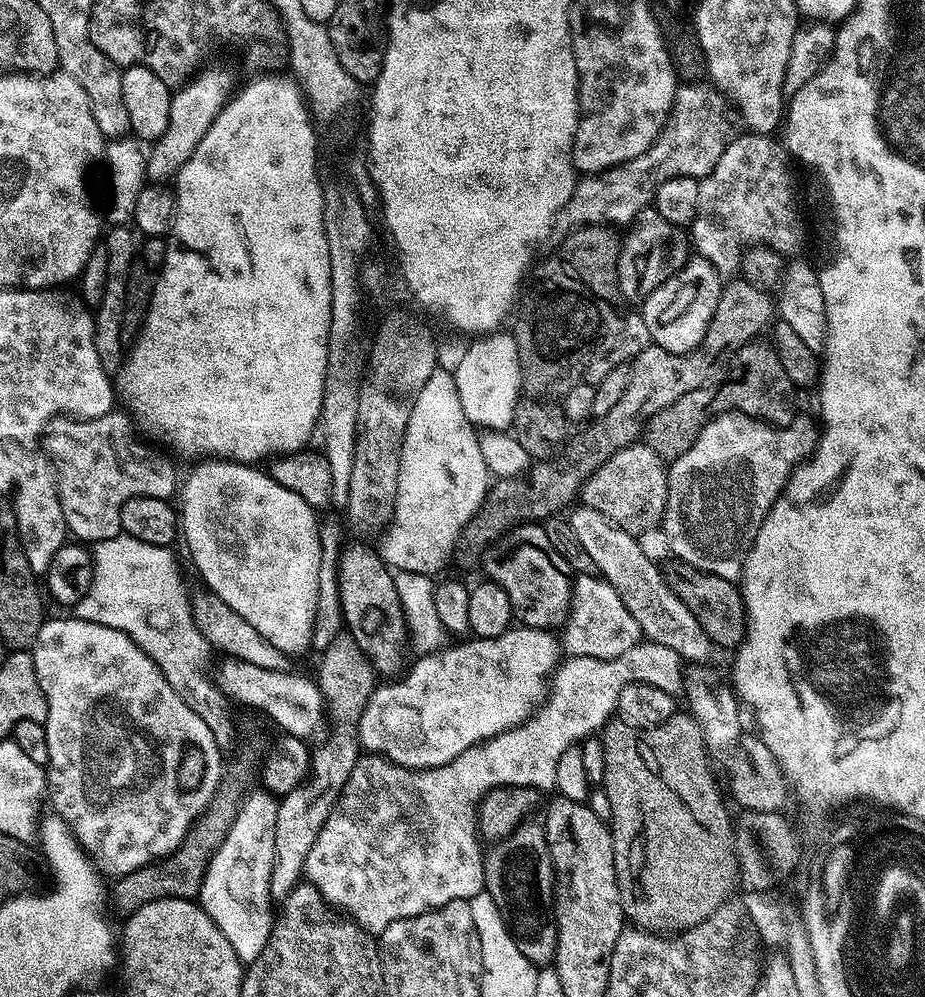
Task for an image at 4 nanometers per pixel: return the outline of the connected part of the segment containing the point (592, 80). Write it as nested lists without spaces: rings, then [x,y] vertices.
[[[662,50],[660,60],[640,62],[636,56],[620,56],[620,66],[576,66],[576,77],[580,85],[580,121],[572,147],[572,165],[580,174],[599,174],[609,168],[625,164],[626,158],[634,159],[634,154],[641,156],[660,136],[664,123],[672,113],[670,98],[676,97],[678,77],[676,67],[668,50]]]

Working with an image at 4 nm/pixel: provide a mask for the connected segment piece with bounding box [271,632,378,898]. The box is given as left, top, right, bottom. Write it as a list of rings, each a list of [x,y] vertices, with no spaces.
[[[341,632],[321,653],[316,681],[324,698],[330,732],[328,738],[313,750],[309,759],[308,779],[290,794],[281,797],[277,812],[276,862],[271,878],[273,897],[283,898],[301,883],[306,854],[321,832],[326,818],[332,813],[341,791],[353,773],[360,757],[359,724],[378,686],[378,673],[352,636]]]

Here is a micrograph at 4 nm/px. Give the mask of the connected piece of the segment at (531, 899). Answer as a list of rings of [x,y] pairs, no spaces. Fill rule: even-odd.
[[[546,835],[536,847],[528,848],[528,844],[518,846],[513,843],[511,846],[497,847],[496,850],[500,854],[500,880],[503,880],[504,888],[504,900],[496,902],[498,910],[510,925],[518,950],[526,954],[529,962],[537,966],[551,965],[559,946],[557,909],[552,906],[552,891],[556,888],[558,869],[552,863],[548,837]],[[520,876],[528,876],[528,884],[520,884]]]

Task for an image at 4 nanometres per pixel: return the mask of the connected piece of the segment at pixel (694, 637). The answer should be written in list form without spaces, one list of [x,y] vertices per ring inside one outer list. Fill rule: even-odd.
[[[581,507],[572,517],[573,535],[578,538],[586,554],[594,561],[594,570],[614,586],[616,593],[622,598],[626,610],[634,614],[634,622],[638,622],[641,633],[651,643],[661,644],[674,654],[678,654],[681,661],[704,662],[708,655],[714,651],[714,645],[707,634],[698,626],[698,618],[682,606],[682,598],[670,590],[670,586],[664,581],[661,565],[655,564],[644,553],[641,541],[631,536],[626,530],[615,527],[602,514],[593,508]]]

